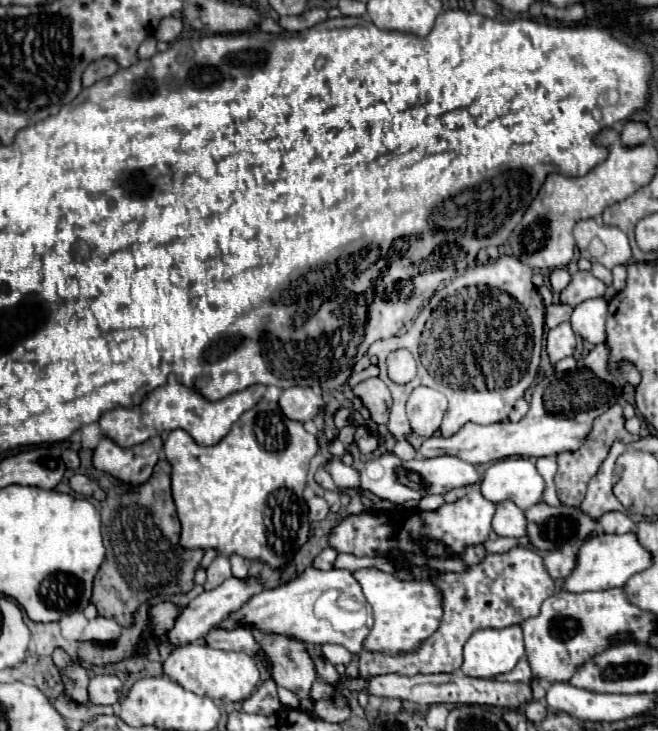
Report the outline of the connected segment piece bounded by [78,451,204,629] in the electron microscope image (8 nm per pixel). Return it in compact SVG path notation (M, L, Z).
M80 451L82 465L78 473L90 475L106 491L106 501L92 499L92 505L102 515L102 533L106 545L106 563L102 563L96 581L92 603L102 617L114 619L124 629L136 621L136 611L142 603L154 597L188 593L194 587L194 573L204 555L202 549L182 549L178 545L180 521L170 495L170 465L160 459L152 481L140 489L124 489L116 481L108 481L106 475L96 473L90 463L90 451Z

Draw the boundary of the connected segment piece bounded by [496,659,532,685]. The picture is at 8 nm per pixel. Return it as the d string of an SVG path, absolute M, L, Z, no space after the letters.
M520 659L516 669L512 669L512 673L504 673L504 677L496 677L500 681L518 681L518 683L532 683L532 671L526 659Z

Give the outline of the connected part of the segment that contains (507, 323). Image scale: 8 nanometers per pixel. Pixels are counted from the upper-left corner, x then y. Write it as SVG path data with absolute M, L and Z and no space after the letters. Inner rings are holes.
M502 255L490 265L472 267L430 299L408 333L376 341L370 347L368 353L378 357L378 377L392 393L394 403L388 431L394 437L410 435L406 401L408 389L414 387L414 383L400 387L386 375L386 355L400 347L410 349L416 357L418 383L430 383L430 387L436 387L448 397L448 411L442 421L444 437L454 435L466 423L492 425L506 419L506 413L512 411L514 403L534 383L540 365L546 307L532 277L534 271L520 265L512 255Z

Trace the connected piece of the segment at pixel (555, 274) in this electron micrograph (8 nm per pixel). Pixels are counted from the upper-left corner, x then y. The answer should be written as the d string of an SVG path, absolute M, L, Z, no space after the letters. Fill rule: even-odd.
M554 269L550 273L550 285L552 285L552 291L556 291L556 293L564 291L570 281L572 281L572 277L570 277L570 273L566 269Z

